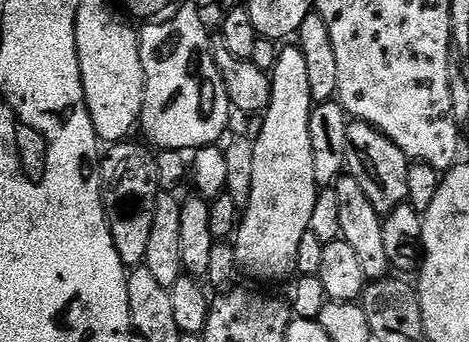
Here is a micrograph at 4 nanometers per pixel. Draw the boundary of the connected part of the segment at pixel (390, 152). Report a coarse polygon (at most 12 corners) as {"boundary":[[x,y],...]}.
{"boundary":[[350,122],[348,174],[382,217],[408,200],[411,160]]}

